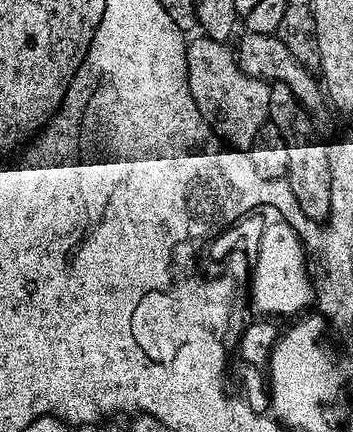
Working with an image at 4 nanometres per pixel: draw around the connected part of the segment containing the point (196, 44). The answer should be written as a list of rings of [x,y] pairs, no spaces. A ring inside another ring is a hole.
[[[202,34],[196,37],[195,41],[187,44],[187,91],[195,99],[195,111],[202,114],[204,125],[210,128],[224,145],[247,150],[255,137],[255,127],[263,124],[263,112],[269,114],[271,84],[266,80],[258,80],[246,71],[236,53],[232,49],[231,53],[224,41],[211,40]]]

